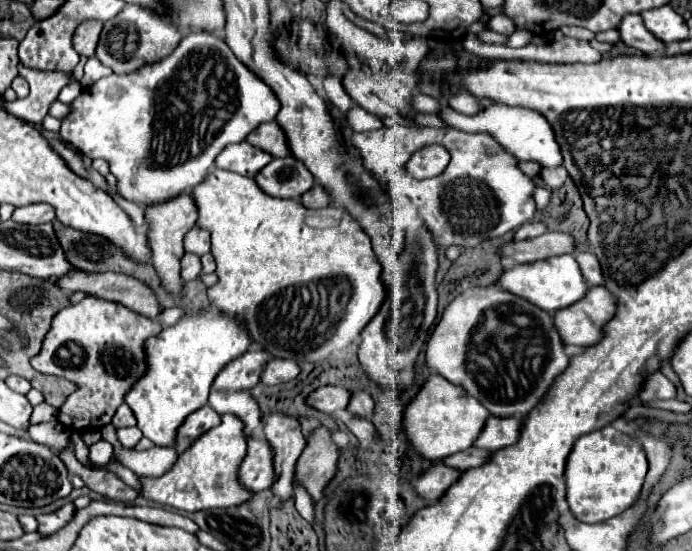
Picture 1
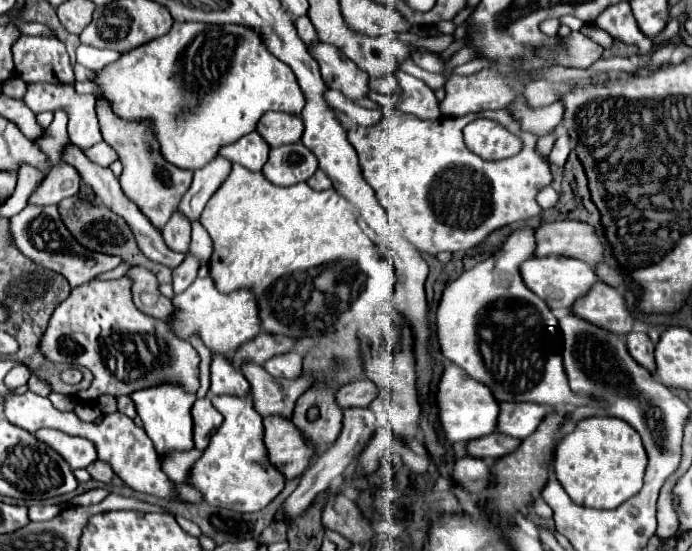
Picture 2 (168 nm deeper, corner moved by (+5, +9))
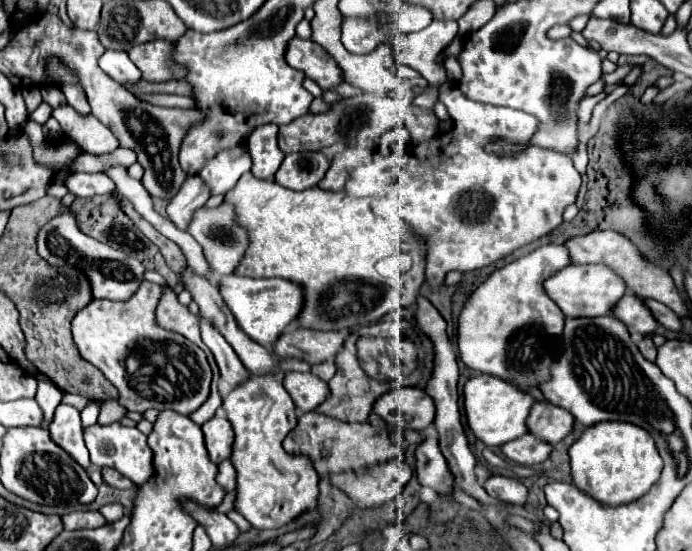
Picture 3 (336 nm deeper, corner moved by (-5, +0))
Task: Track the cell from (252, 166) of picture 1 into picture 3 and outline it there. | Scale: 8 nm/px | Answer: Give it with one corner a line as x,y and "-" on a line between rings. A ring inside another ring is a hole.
266,124
266,126
260,126
258,132
254,132
254,136
250,136
250,140
246,142
248,152
252,156
250,172
256,178
272,180
284,160
284,154
276,144
276,132
278,132
276,124

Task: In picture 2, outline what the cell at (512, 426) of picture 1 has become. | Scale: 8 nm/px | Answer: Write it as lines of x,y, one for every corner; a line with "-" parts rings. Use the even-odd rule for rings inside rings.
500,403
498,431
518,439
532,435
542,419
548,415
548,407
540,403

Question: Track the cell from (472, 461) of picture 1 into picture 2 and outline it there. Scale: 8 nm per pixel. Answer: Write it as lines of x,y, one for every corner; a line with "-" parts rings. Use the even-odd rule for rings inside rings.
490,433
486,437
474,439
468,443
468,453
472,457
480,459
500,459
504,455
510,455
520,447
520,439
512,439
510,435
504,433

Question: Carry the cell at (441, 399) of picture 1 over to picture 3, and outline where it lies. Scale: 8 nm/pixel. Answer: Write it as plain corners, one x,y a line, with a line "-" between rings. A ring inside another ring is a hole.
478,374
470,378
464,386
464,410
466,410
468,428
472,430
476,440
484,442
490,448
502,446
526,434
526,416
532,404
534,404
532,394
520,392
512,384
506,384
504,380
498,380
488,374

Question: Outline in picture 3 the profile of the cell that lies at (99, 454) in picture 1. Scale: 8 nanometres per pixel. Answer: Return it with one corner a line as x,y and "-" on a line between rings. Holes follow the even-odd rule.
59,404
54,414
54,424
50,426
50,436
54,442
66,450
84,470
90,470
92,462
88,448
82,440
82,422
80,412
74,406

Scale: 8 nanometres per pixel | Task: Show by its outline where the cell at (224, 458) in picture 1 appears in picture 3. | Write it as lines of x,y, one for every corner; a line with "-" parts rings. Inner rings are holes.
282,360
282,362
278,362
278,366
280,366
278,376
250,376
250,380
246,384
234,388
222,402
222,408
226,410
226,416
236,432
236,440
234,440
234,448
232,448
232,456
230,456
230,462
236,468
234,510
240,512
258,530
282,528
294,516
316,506
316,496
318,496
318,474
314,472
310,460
304,456
294,456
294,460
292,460
292,456
282,450
282,440
296,426
296,406
294,406
290,394
282,388
282,376
288,370
308,372
310,366
300,360

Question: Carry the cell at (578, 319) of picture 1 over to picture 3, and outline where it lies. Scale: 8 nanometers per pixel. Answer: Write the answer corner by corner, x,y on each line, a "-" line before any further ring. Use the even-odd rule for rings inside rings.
626,292
612,308
612,316
618,318
630,334
652,334
656,330
656,320
650,310
632,292

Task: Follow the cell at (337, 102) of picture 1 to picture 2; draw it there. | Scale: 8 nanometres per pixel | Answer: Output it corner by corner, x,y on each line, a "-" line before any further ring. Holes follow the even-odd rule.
306,15
296,17
296,31
298,31
298,35
300,35
300,39
304,43
312,43
312,41
318,39
316,31
314,31
314,27
312,27
312,23
310,23
310,19

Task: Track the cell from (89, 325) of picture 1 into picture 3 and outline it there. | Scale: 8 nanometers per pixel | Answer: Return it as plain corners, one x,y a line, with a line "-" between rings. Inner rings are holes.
144,280
124,302
90,300
90,304
74,316
72,336
80,356
94,364
118,388
118,402
126,410
144,412
148,408
170,408
192,414
210,394
212,372
206,354
196,344
156,324
154,308
160,294
162,290
158,284

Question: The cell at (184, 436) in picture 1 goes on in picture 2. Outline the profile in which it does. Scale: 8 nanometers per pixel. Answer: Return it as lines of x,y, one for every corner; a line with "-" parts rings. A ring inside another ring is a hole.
208,397
198,399
192,407
192,419
194,419
194,443
196,449
208,447
212,433
222,425
222,415
214,409

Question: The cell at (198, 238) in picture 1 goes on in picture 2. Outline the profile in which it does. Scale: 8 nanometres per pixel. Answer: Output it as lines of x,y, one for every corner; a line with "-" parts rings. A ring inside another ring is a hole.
216,155
212,163
206,163
206,167
200,167
194,171
194,179
190,189
184,193
184,199
180,201
180,211
190,219
200,219
200,211
212,197
212,193
224,183
224,179
230,175
232,161
228,161
222,155

